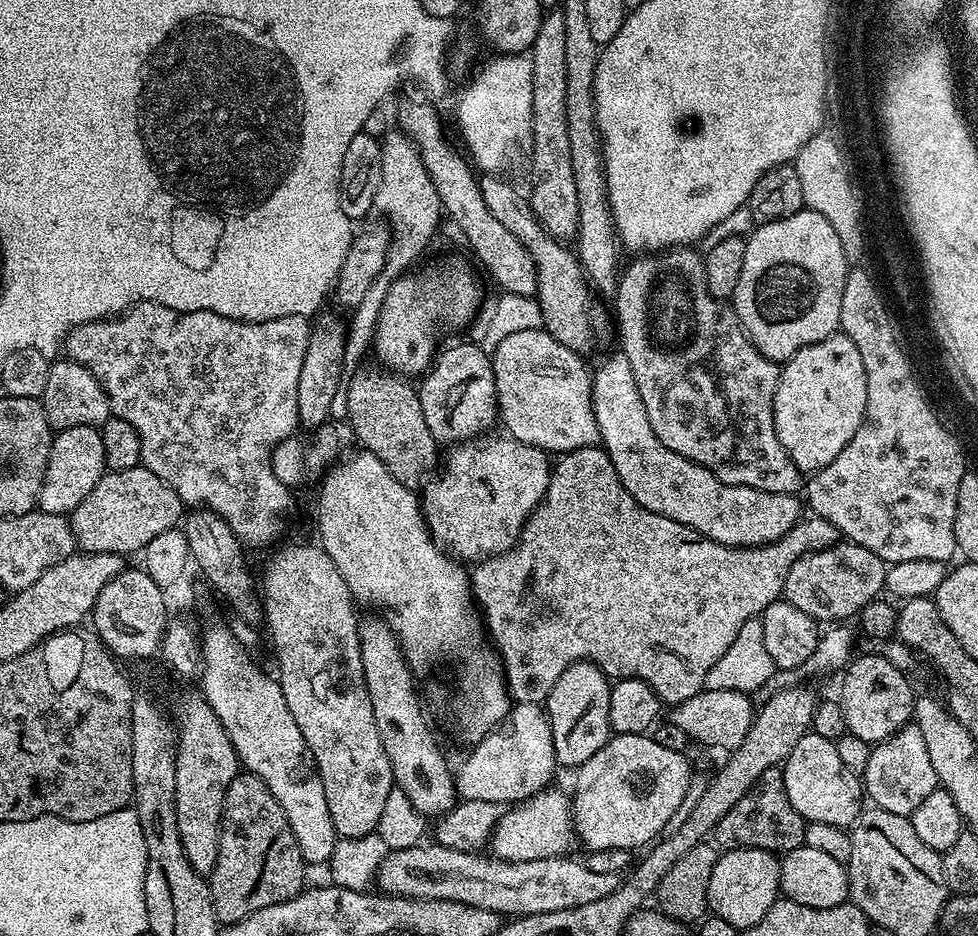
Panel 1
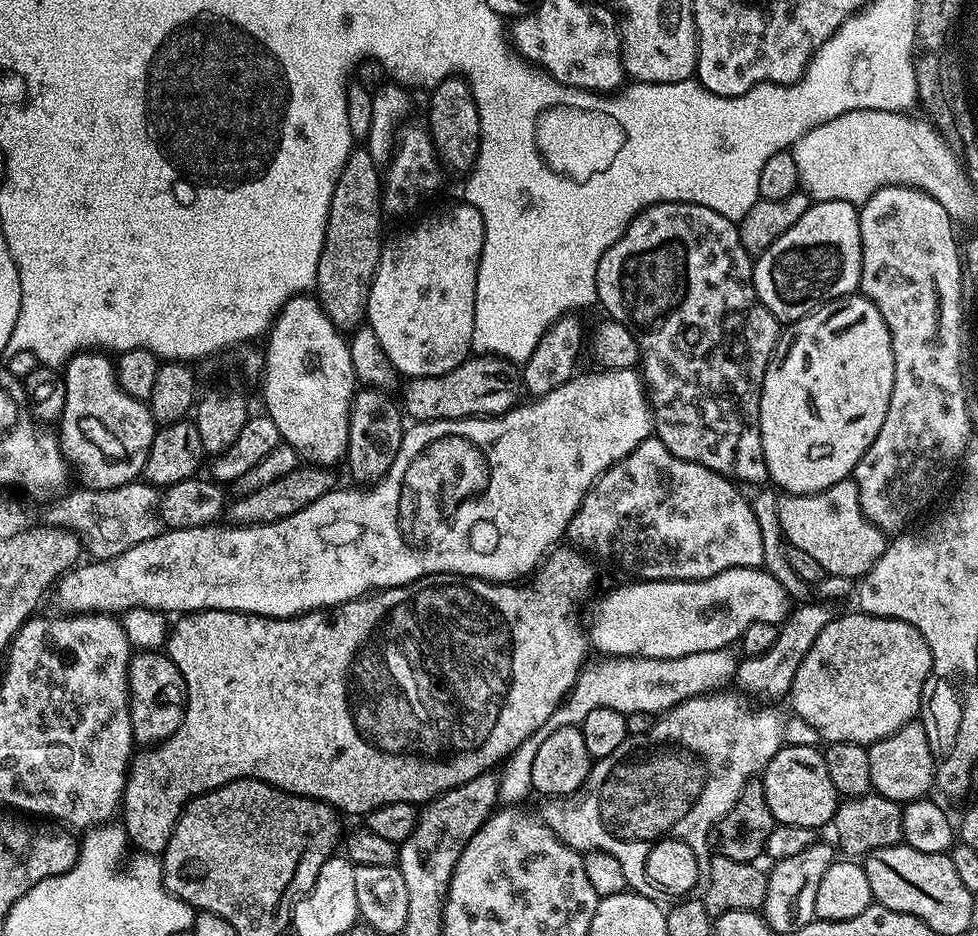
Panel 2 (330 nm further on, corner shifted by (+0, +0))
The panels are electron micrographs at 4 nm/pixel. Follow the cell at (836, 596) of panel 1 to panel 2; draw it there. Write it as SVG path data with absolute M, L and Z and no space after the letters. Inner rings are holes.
M849 478L830 486L821 492L812 492L809 496L784 494L778 499L778 522L782 522L785 541L791 547L809 553L823 566L829 576L851 576L862 578L882 558L886 547L885 533L876 528L862 514L862 506L858 502L858 490L855 479Z

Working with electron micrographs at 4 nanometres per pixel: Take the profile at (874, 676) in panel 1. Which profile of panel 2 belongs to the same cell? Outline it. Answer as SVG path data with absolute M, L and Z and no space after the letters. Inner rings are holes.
M913 722L902 726L894 734L882 738L868 748L870 782L874 792L903 806L909 800L919 800L933 791L936 778L936 759L932 756L928 735L923 723Z

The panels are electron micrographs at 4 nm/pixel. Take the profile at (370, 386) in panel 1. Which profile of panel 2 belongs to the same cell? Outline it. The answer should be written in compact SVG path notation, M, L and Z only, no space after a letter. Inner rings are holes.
M353 147L346 158L346 166L338 178L330 204L324 249L318 258L318 274L314 285L315 295L335 328L355 330L365 323L372 279L378 270L380 249L386 243L385 237L380 237L380 231L384 228L380 216L381 169L367 147Z

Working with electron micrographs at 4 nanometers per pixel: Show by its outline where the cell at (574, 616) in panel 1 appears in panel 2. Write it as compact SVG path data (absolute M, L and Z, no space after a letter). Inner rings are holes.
M557 546L549 551L531 577L532 584L477 580L474 576L441 572L435 576L424 576L403 588L385 588L359 600L350 600L332 611L305 612L303 616L288 616L284 620L217 608L181 615L177 619L180 621L171 625L166 654L184 676L187 688L185 714L181 724L167 740L145 747L140 750L144 752L137 751L133 755L122 797L122 827L128 833L129 841L141 852L163 853L178 818L184 813L184 807L195 796L220 788L232 780L264 780L296 796L308 796L312 800L321 800L323 804L331 804L341 813L353 812L363 817L387 804L406 802L423 805L449 792L451 788L462 786L474 777L495 769L511 756L513 750L522 746L530 734L537 732L550 714L554 714L556 707L576 685L589 659L590 640L585 626L580 625L579 600L587 598L596 580L596 572L592 569L593 561L587 555L581 554L575 547L564 547Z

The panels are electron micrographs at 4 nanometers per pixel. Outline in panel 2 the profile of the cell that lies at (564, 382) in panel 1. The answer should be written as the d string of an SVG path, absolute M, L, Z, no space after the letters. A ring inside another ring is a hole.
M469 355L454 370L450 370L441 376L417 376L409 379L404 388L404 400L402 408L405 413L416 422L426 420L466 420L473 414L483 414L491 418L497 414L503 414L510 408L517 407L516 395L522 392L522 372L511 360L498 355Z

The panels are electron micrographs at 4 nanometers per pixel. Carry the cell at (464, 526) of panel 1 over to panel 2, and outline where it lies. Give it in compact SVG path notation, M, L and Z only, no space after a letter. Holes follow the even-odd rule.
M635 367L595 371L585 376L573 375L562 386L544 396L535 397L531 401L533 404L521 403L491 418L413 423L405 431L398 458L394 458L394 466L390 466L384 479L379 480L371 490L351 492L341 487L318 498L318 502L310 502L306 510L298 510L298 514L282 518L276 524L220 528L221 525L215 523L201 528L160 530L156 536L138 542L119 557L93 559L90 564L77 563L55 585L56 604L61 608L59 611L64 614L123 614L132 608L148 608L151 612L163 614L187 614L217 608L284 620L288 616L303 616L305 612L332 610L350 600L359 600L373 590L403 588L424 576L435 576L441 572L493 582L519 581L535 573L549 551L565 539L578 506L597 478L653 435L652 410L648 407L641 373ZM448 432L466 432L476 442L482 442L480 436L488 436L486 448L490 448L490 444L498 444L496 450L502 448L512 452L508 458L504 458L508 460L506 464L512 466L512 490L506 492L506 488L500 488L494 496L482 496L476 502L472 484L468 484L464 494L456 490L452 498L444 496L444 500L432 500L432 478L426 474L420 476L420 472L426 468L446 466ZM464 508L466 536L458 542L456 516Z

